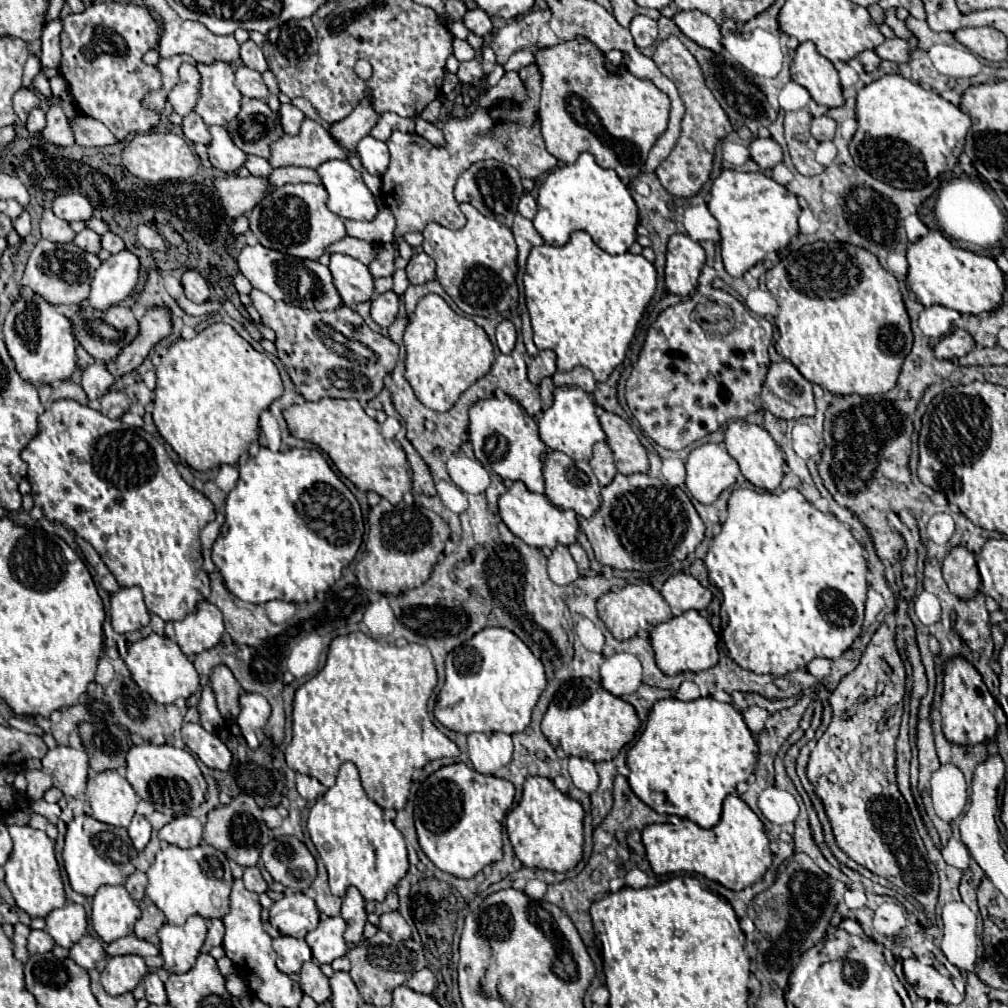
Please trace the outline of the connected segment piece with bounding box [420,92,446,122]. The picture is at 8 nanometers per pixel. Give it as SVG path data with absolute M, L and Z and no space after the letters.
M440 92L438 98L432 100L432 102L424 108L424 112L422 112L420 116L422 116L424 120L428 120L428 122L436 122L436 118L440 116L440 108L442 108L442 104L444 104L444 98L446 98L446 96Z

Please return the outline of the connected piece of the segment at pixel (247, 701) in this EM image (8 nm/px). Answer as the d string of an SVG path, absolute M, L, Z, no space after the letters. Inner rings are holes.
M244 692L240 696L240 714L238 714L238 726L242 730L242 736L246 738L250 748L258 748L258 732L266 726L270 718L270 704L264 696L248 694Z

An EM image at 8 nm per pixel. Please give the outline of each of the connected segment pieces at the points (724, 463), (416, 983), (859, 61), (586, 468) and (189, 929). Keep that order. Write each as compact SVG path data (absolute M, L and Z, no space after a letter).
M702 444L694 448L686 460L686 488L700 504L714 504L722 490L734 486L738 474L738 462L728 454L724 444Z
M422 968L406 982L406 986L420 992L420 994L432 994L436 988L436 978L428 968Z
M866 50L866 52L860 52L858 56L854 56L854 60L848 60L848 64L858 72L874 72L880 64L880 58L872 52L872 50Z
M548 450L542 472L544 472L544 482L546 482L546 496L558 508L572 508L576 514L584 518L590 518L600 508L600 502L602 502L600 484L586 460L572 460L564 452Z
M190 916L182 926L164 924L158 930L158 938L164 970L168 974L184 974L200 954L206 938L206 920L202 916Z

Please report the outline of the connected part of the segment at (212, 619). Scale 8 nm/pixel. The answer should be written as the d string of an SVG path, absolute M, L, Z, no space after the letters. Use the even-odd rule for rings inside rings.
M202 600L196 604L196 610L192 614L188 614L180 622L174 622L174 632L174 640L186 656L200 654L220 642L224 634L222 612L208 600Z

